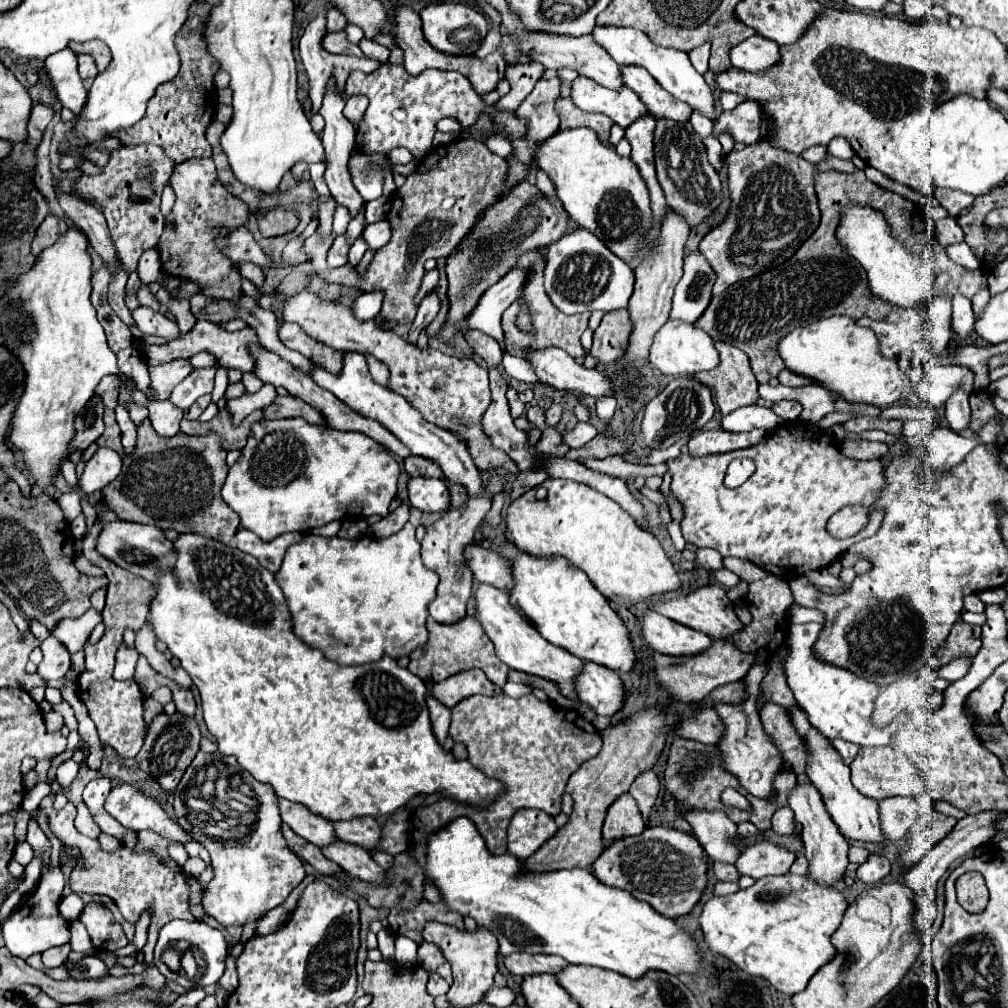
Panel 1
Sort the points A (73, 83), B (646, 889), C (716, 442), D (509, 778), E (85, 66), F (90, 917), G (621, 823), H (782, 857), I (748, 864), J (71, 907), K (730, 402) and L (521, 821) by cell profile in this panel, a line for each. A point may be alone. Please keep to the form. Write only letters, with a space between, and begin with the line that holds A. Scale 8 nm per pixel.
A
B
C
D
E
F
G
H I
J
K
L

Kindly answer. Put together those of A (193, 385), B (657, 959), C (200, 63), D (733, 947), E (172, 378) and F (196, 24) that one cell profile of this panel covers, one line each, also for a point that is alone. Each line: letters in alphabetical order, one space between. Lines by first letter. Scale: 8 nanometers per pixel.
A
B
C F
D
E

